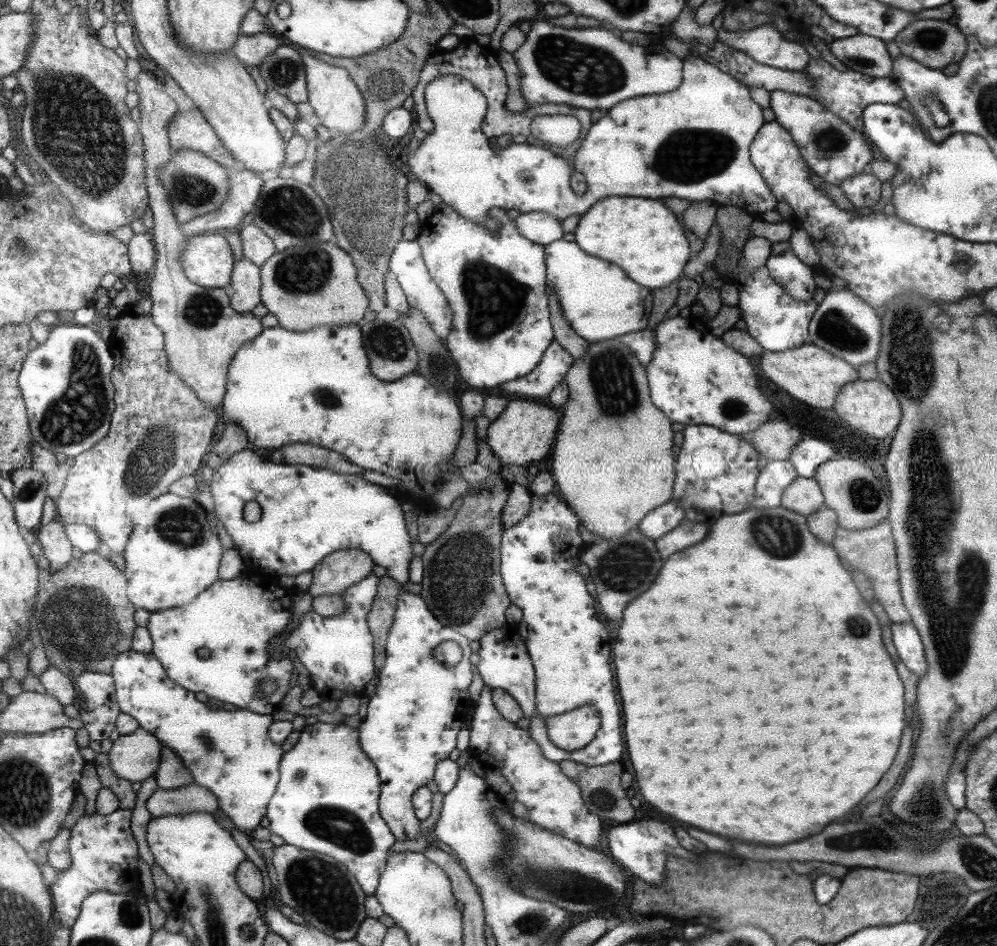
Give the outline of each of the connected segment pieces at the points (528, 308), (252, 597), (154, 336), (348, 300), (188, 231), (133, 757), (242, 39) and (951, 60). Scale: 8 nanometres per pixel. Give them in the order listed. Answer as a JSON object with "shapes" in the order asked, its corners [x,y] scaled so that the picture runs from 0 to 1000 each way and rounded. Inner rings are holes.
{"shapes":[[[[444,214],[436,218],[435,226],[423,236],[417,252],[434,297],[442,303],[454,328],[454,349],[445,360],[445,366],[457,382],[463,402],[473,410],[497,410],[506,404],[528,399],[528,395],[539,390],[547,371],[558,360],[551,328],[547,259],[534,256],[522,247],[516,233],[508,227],[508,222],[497,220],[492,224],[504,237],[495,244],[463,229]]],[[[249,603],[242,606],[240,610],[233,613],[219,613],[211,624],[207,623],[189,638],[179,643],[151,647],[148,661],[153,677],[153,692],[162,701],[166,712],[179,725],[187,729],[205,732],[212,739],[217,739],[224,744],[235,744],[239,749],[249,749],[257,752],[259,755],[274,755],[279,748],[261,748],[259,744],[263,740],[257,738],[257,727],[259,737],[279,737],[285,738],[287,732],[291,729],[291,715],[295,704],[291,702],[289,696],[275,698],[271,696],[269,679],[273,672],[277,672],[281,666],[289,662],[291,654],[296,651],[295,630],[299,622],[297,619],[287,621],[279,615],[277,611],[265,611],[261,613],[259,607],[251,607]],[[266,717],[275,718],[279,727],[271,733],[265,734],[262,721]]],[[[150,314],[142,315],[138,320],[130,322],[125,328],[125,341],[120,344],[119,347],[114,350],[110,364],[113,367],[114,378],[117,379],[116,391],[114,391],[114,404],[116,404],[118,414],[116,421],[117,433],[113,440],[112,455],[104,466],[98,467],[92,476],[80,480],[80,482],[77,482],[74,485],[75,490],[71,495],[67,515],[64,517],[63,523],[56,530],[58,541],[57,548],[62,553],[66,555],[87,554],[94,557],[94,559],[102,566],[102,577],[100,577],[98,585],[104,587],[104,589],[108,589],[108,591],[112,591],[114,585],[116,585],[116,587],[126,586],[126,578],[130,575],[130,564],[134,562],[134,555],[141,544],[144,543],[150,530],[171,520],[171,514],[173,514],[175,510],[181,508],[183,505],[192,502],[197,503],[197,499],[201,498],[203,486],[205,486],[205,482],[207,482],[207,478],[209,478],[209,471],[213,469],[213,461],[215,461],[215,455],[217,455],[217,448],[219,448],[218,431],[206,429],[206,427],[200,423],[198,414],[196,414],[191,407],[187,407],[187,404],[184,403],[182,397],[176,395],[176,393],[172,393],[170,376],[168,376],[166,372],[165,353],[163,353],[161,347],[154,340],[152,326],[153,319],[150,317]]],[[[335,254],[291,260],[262,281],[262,319],[286,349],[307,352],[317,345],[358,342],[370,326],[354,272]]],[[[245,179],[235,185],[230,185],[231,202],[229,210],[217,223],[193,230],[182,237],[184,246],[193,254],[199,247],[217,245],[219,242],[235,242],[243,236],[249,224],[254,224],[259,208],[262,207],[265,190],[261,183]]],[[[142,768],[132,776],[121,777],[109,795],[112,812],[118,820],[133,827],[142,827],[156,820],[161,808],[162,786]]],[[[269,33],[256,37],[242,36],[239,39],[232,55],[244,68],[258,71],[267,60],[277,55],[279,42],[275,38],[269,38]]],[[[916,21],[909,31],[905,31],[900,39],[897,40],[897,44],[900,44],[905,58],[920,62],[922,67],[937,73],[953,75],[970,56],[967,36],[959,26],[951,24],[950,21]]]]}

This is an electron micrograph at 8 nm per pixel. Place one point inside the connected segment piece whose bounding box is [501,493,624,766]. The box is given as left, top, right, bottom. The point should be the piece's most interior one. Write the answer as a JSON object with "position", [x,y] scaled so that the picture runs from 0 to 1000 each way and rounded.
{"position":[542,587]}

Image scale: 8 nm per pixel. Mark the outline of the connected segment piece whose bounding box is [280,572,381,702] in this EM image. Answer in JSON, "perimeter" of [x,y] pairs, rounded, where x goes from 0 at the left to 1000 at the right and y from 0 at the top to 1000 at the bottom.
{"perimeter":[[[374,605],[370,607],[369,610],[365,611],[365,613],[361,613],[359,617],[353,617],[351,622],[345,624],[345,626],[341,626],[343,628],[343,633],[345,633],[345,640],[347,640],[347,646],[342,651],[335,652],[326,652],[325,650],[316,649],[314,646],[309,647],[303,651],[302,658],[300,662],[291,670],[287,675],[283,677],[285,681],[285,689],[289,687],[295,687],[297,689],[301,700],[305,703],[305,706],[310,710],[310,717],[312,719],[313,727],[317,728],[322,735],[325,736],[325,740],[338,741],[346,736],[362,736],[367,727],[367,724],[371,723],[371,720],[375,719],[379,714],[378,705],[375,704],[375,695],[377,693],[377,684],[374,679],[374,669],[370,665],[370,648],[375,638],[375,631],[379,628],[379,622],[381,622],[382,611],[377,609]]]}

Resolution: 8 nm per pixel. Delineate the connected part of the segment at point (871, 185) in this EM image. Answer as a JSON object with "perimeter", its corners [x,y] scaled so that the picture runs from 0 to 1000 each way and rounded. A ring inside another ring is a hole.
{"perimeter":[[[871,180],[851,187],[842,195],[853,214],[864,223],[871,224],[883,214],[885,191]]]}

